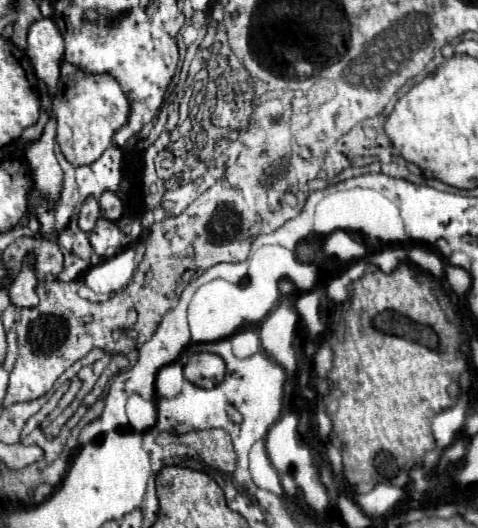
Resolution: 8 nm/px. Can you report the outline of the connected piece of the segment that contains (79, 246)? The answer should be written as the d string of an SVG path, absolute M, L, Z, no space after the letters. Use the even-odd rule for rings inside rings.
M78 232L78 234L74 236L74 248L72 248L72 252L74 252L76 256L80 256L82 260L90 260L92 246L90 246L90 242L88 242L88 234L86 234L86 232Z

